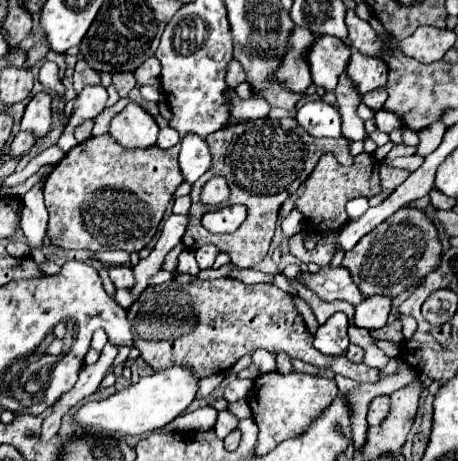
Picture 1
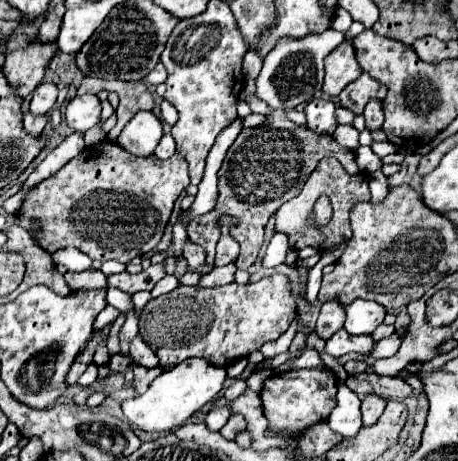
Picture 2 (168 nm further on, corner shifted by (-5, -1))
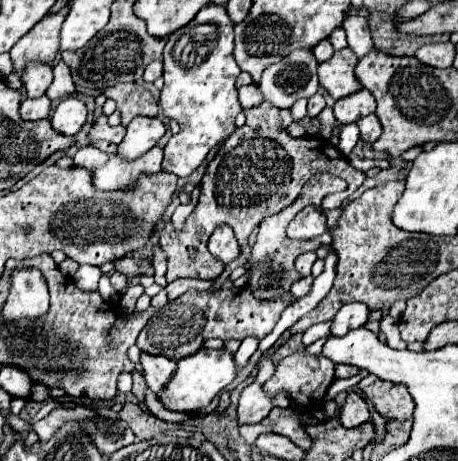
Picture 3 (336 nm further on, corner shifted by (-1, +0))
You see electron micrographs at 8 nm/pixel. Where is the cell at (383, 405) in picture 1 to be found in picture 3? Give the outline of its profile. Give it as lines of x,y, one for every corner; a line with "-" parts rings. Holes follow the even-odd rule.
350,391
344,405
340,407
340,415
338,415
340,423
350,429
350,427
358,427
358,425
366,423
368,417
370,417
370,413
368,413
366,401
356,391

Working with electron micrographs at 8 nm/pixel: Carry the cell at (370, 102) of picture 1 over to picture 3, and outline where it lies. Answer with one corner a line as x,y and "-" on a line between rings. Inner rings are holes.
374,113
368,115
366,119
360,119
358,127
360,127
360,139
366,143
374,143
382,133
382,125
378,123
378,117

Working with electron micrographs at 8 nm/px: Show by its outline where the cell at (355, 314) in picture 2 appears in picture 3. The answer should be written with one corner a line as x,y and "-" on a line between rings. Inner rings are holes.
346,303
346,305
340,307
336,317
332,319
330,333
342,337
352,329
362,327
366,321
368,321
368,307
366,305
362,305
362,303

